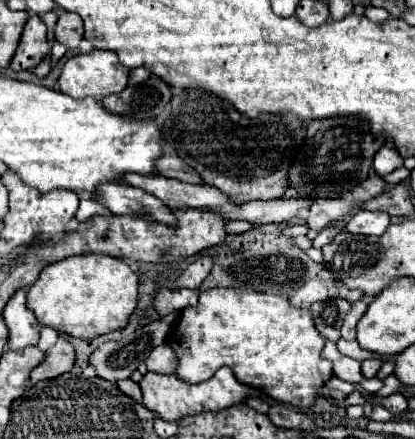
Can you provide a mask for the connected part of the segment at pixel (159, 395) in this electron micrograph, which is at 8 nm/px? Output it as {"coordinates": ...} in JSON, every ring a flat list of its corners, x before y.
{"coordinates":[[221,367,215,377,199,383,199,385,189,385,187,381,179,379,177,375,161,375,161,373,145,373,143,379,139,381,139,387,143,391,143,405,151,411,155,411,161,419,165,421,177,421,187,415,195,415,201,411,221,411,225,407,231,407,235,403,245,401,249,395,255,391,243,383,239,383,229,367]]}

